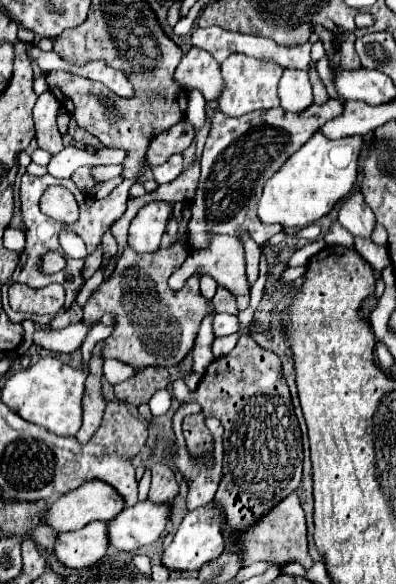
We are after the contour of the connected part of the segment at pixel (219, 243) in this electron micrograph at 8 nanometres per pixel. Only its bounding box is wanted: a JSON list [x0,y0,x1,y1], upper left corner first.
[169,235,249,311]

